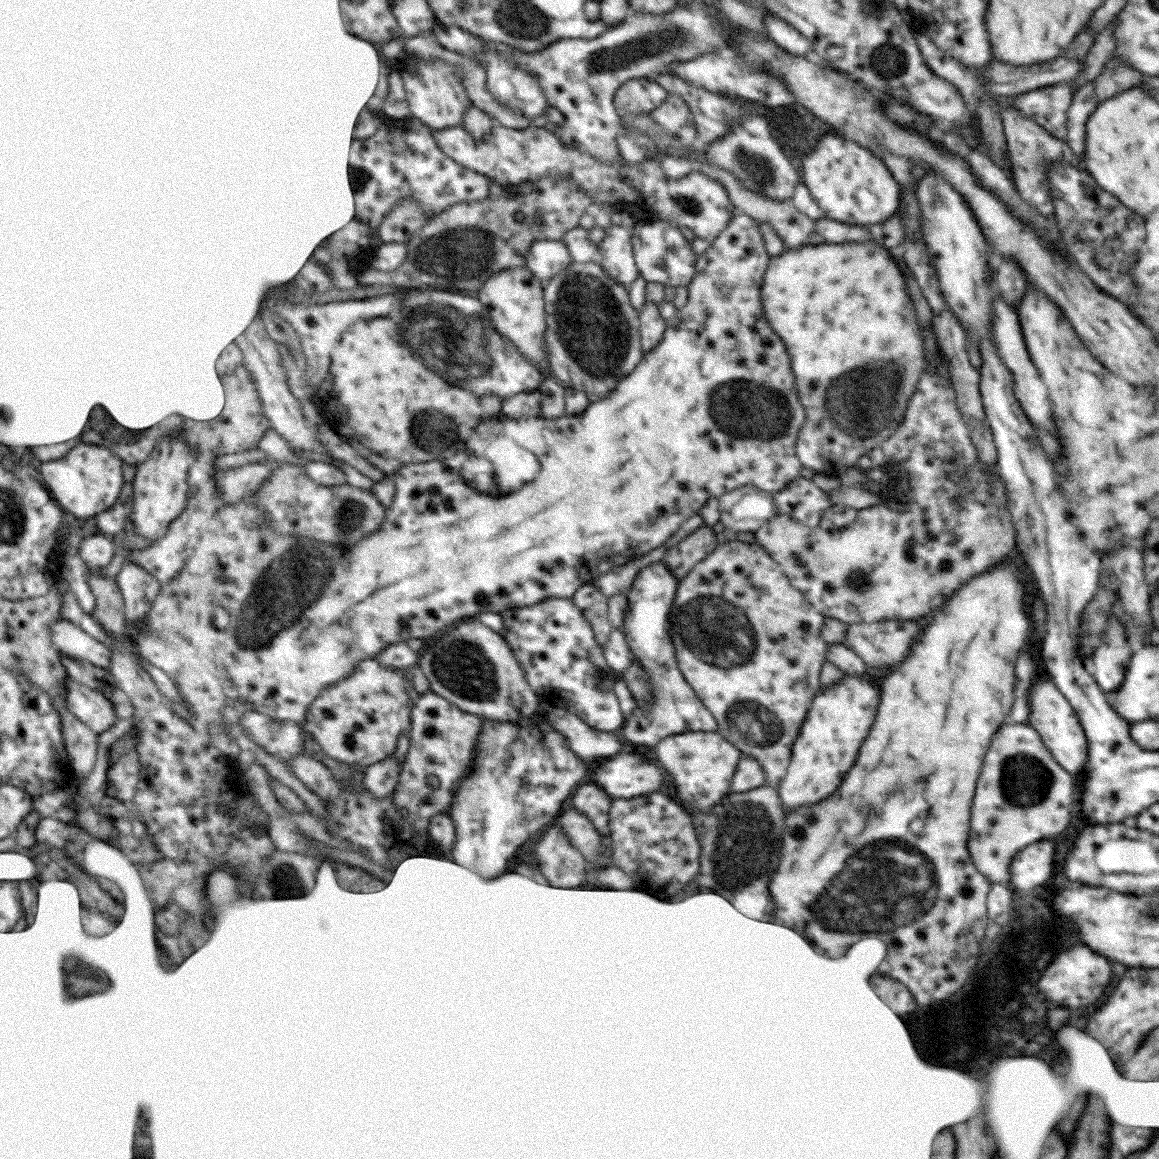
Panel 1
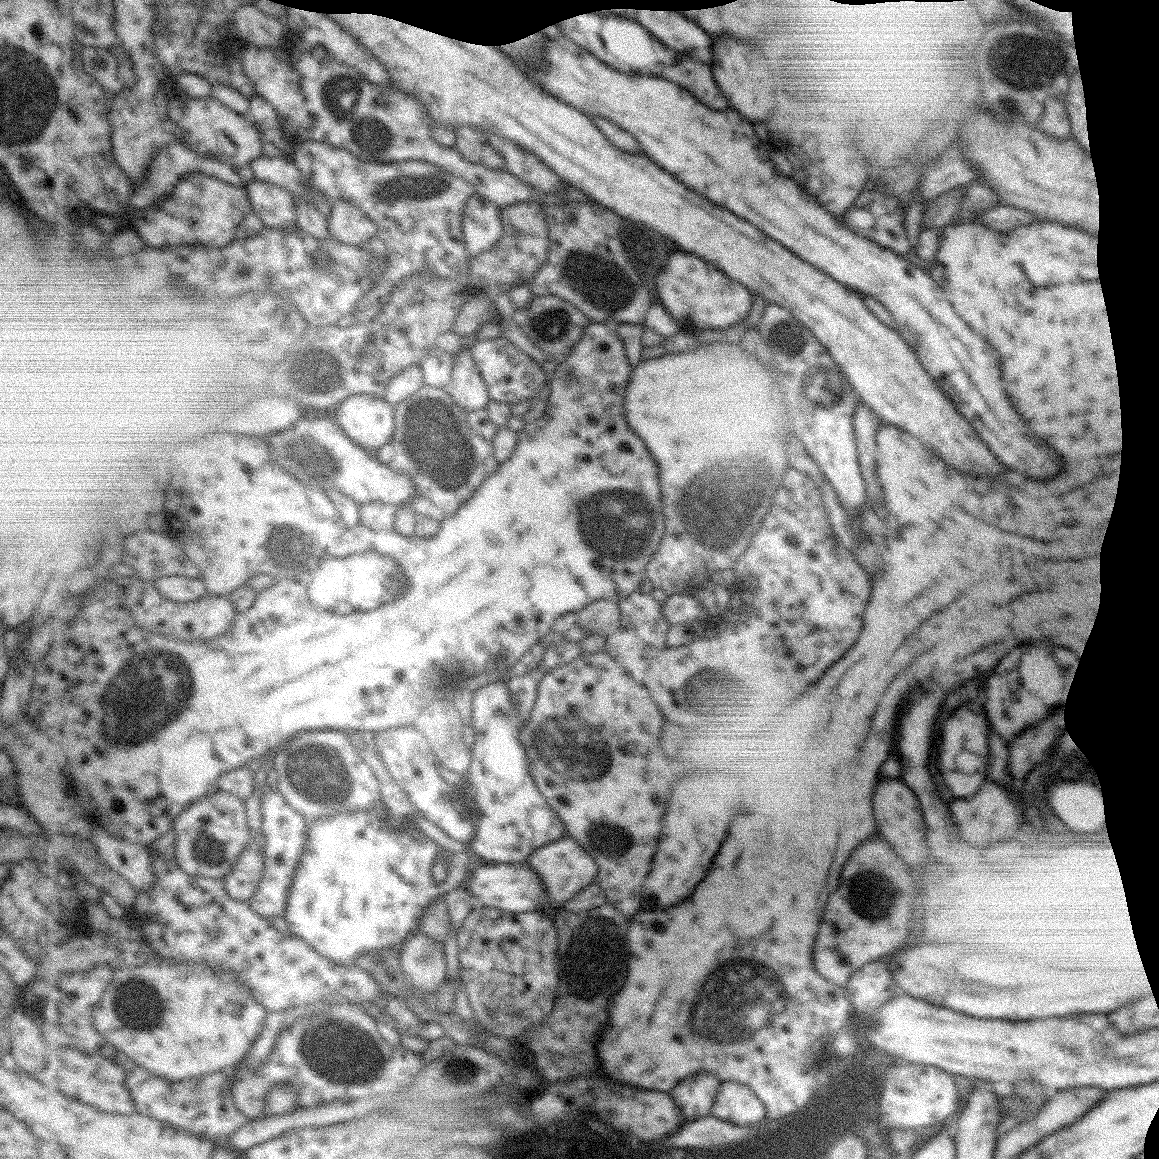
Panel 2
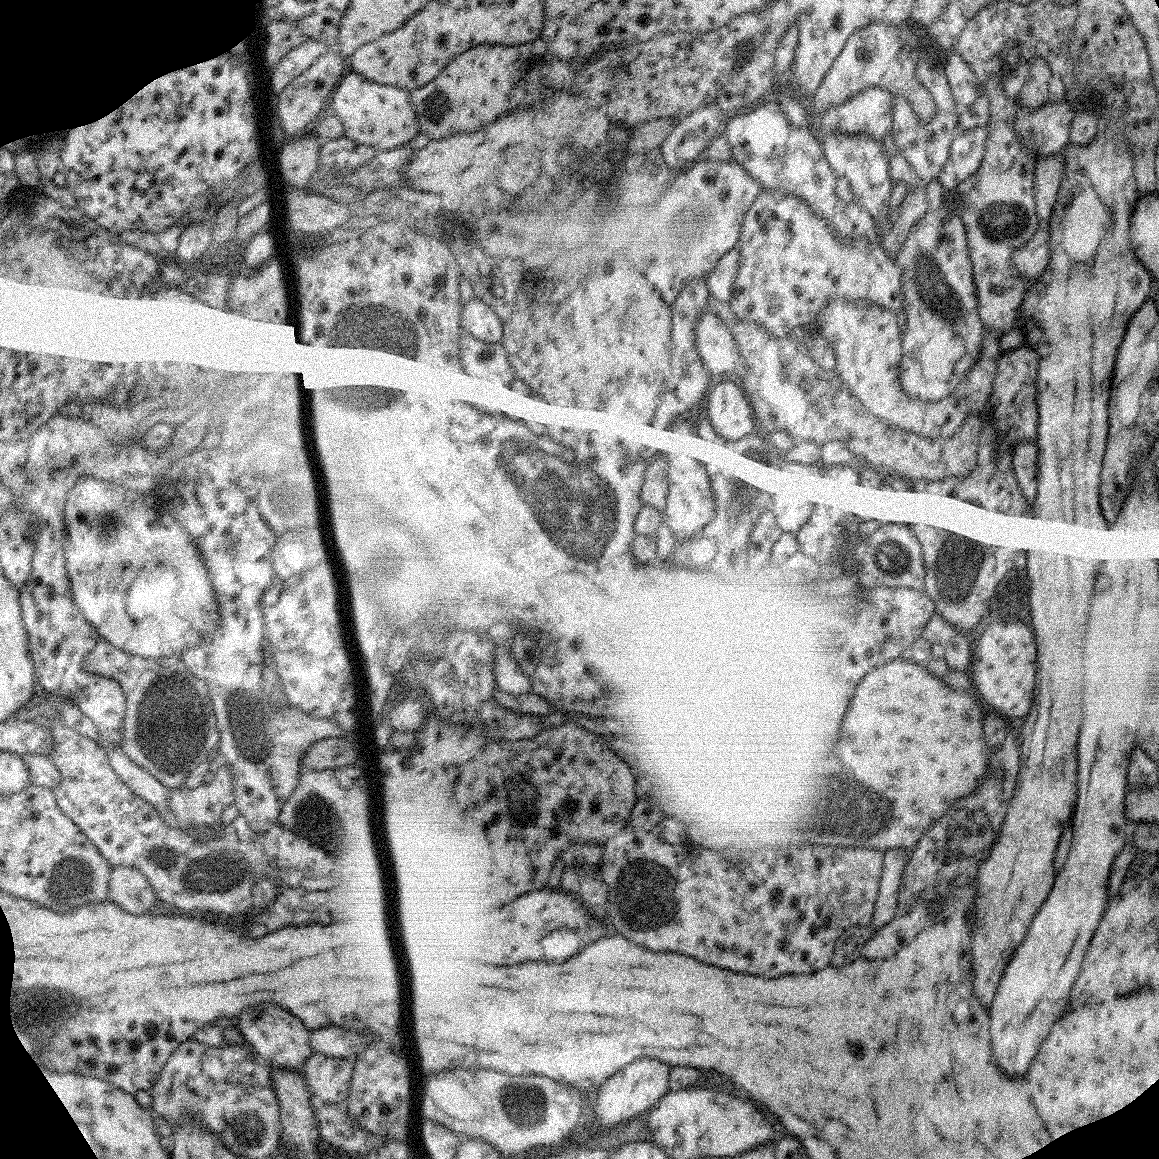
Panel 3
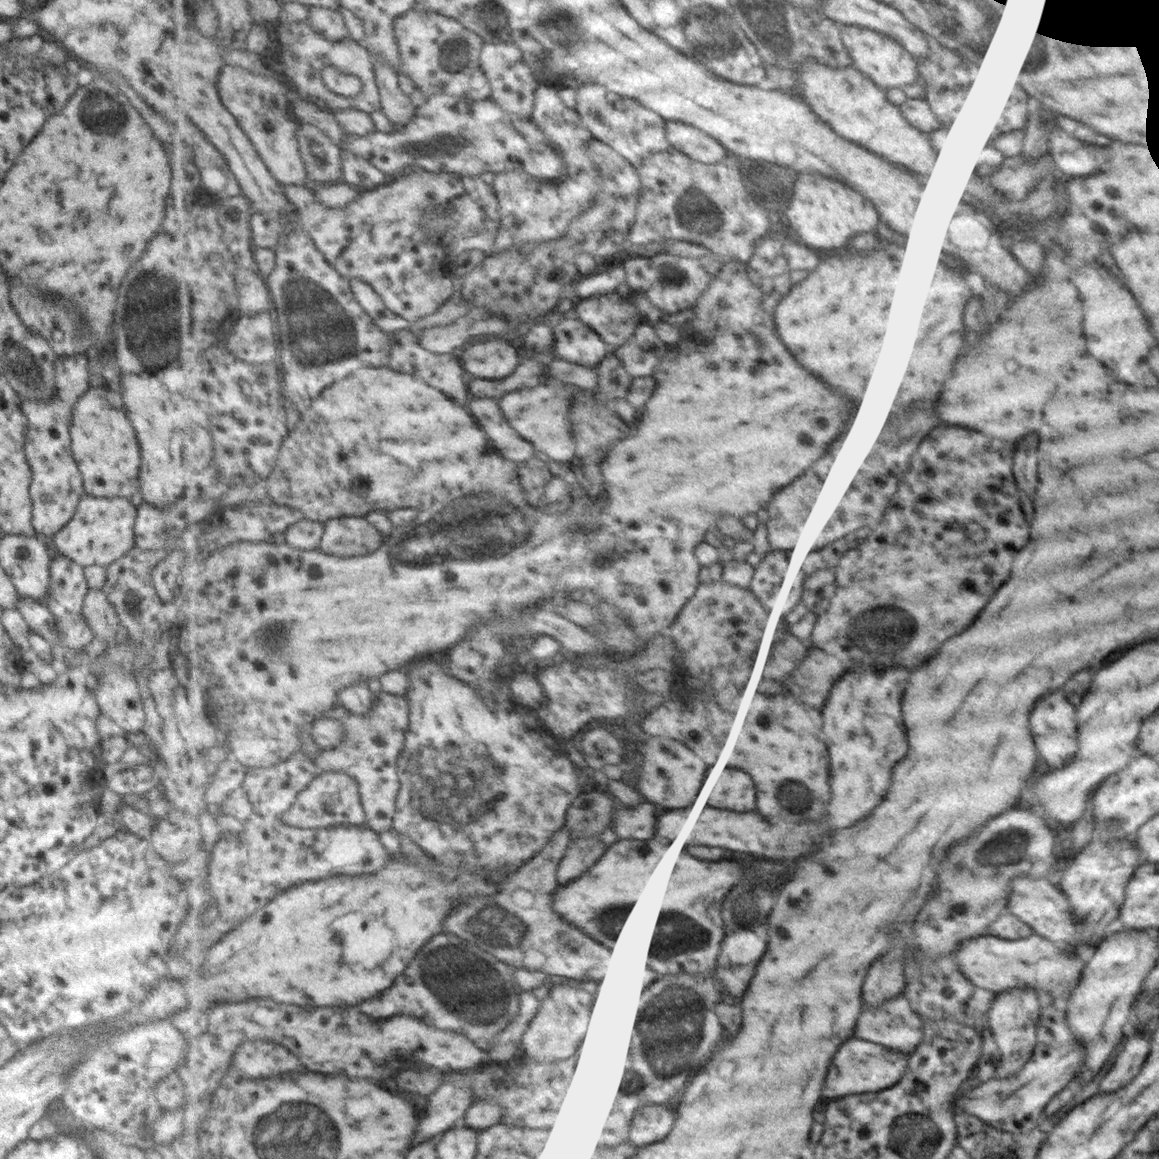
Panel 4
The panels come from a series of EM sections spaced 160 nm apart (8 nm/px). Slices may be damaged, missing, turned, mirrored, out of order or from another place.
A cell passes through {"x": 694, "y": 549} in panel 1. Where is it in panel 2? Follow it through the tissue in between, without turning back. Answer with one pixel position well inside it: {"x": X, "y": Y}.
{"x": 524, "y": 689}

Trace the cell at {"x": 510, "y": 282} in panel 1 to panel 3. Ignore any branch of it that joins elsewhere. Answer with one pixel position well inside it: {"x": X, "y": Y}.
{"x": 731, "y": 418}

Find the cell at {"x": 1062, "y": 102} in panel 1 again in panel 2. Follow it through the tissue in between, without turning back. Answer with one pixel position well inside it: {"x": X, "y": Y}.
{"x": 876, "y": 216}

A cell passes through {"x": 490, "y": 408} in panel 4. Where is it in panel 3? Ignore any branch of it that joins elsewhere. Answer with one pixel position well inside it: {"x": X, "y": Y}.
{"x": 655, "y": 494}

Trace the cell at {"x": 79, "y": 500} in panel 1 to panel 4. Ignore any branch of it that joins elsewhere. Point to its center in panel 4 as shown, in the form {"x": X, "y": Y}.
{"x": 102, "y": 530}

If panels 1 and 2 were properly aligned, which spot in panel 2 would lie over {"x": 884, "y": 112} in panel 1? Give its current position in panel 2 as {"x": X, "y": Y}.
{"x": 735, "y": 226}

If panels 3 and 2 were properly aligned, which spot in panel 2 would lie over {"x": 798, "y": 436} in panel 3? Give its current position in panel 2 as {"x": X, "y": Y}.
{"x": 418, "y": 373}

